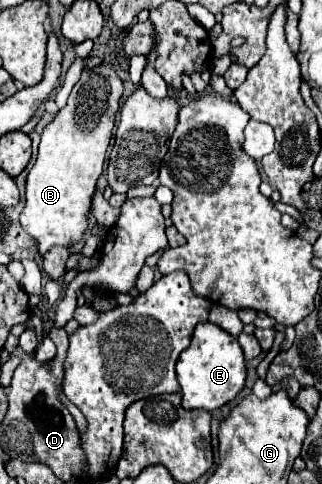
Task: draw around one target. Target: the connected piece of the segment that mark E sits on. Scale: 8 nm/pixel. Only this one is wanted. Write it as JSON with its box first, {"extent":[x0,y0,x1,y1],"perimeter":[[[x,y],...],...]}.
{"extent":[177,323,245,411],"perimeter":[[[213,323],[197,325],[191,337],[191,345],[179,355],[177,361],[177,379],[181,385],[183,407],[215,411],[237,397],[237,393],[245,387],[245,377],[245,357],[237,337],[225,333]]]}

